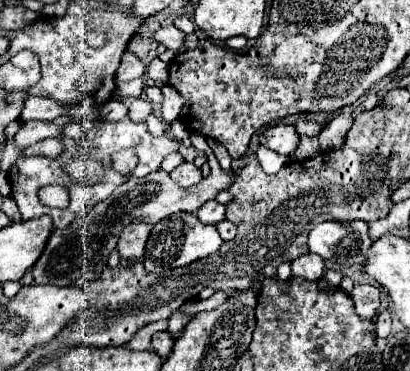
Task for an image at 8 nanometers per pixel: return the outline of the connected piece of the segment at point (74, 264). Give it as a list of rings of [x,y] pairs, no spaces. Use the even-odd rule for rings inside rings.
[[[190,134],[192,146],[207,154],[208,164],[212,167],[210,175],[204,177],[198,185],[192,185],[188,189],[176,187],[172,183],[170,175],[166,171],[154,171],[142,179],[130,177],[126,183],[122,183],[108,199],[94,205],[88,213],[78,215],[72,219],[72,223],[66,229],[54,229],[52,235],[46,241],[46,247],[40,255],[40,259],[32,267],[34,283],[50,283],[56,287],[70,287],[78,281],[94,281],[100,271],[108,265],[108,257],[112,249],[118,243],[120,231],[130,223],[158,223],[160,219],[176,213],[176,211],[188,211],[196,213],[208,199],[214,199],[218,191],[230,187],[234,173],[224,173],[218,165],[218,159],[207,144],[203,135]]]

